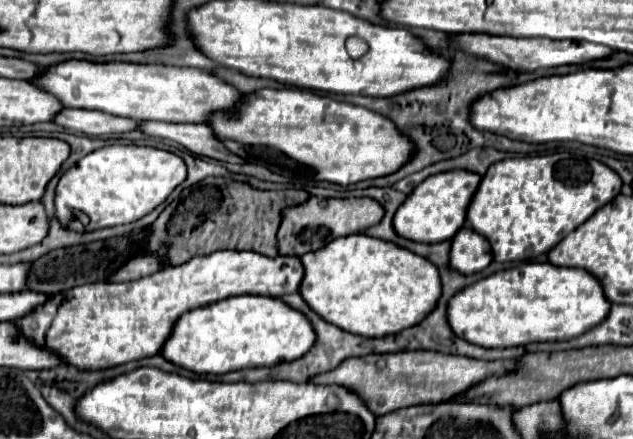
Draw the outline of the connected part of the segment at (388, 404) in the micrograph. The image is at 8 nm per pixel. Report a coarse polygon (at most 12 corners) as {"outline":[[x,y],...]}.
{"outline":[[367,354],[309,378],[383,416],[457,396],[513,360]]}

